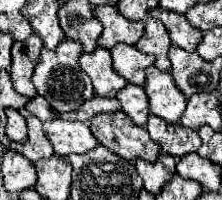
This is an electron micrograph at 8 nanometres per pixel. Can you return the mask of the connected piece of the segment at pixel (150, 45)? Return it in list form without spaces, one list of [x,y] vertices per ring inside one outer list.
[[[147,18],[145,20],[145,34],[135,46],[145,54],[155,56],[155,66],[161,72],[169,72],[171,64],[169,64],[167,52],[169,52],[171,40],[169,40],[169,34],[167,34],[167,30],[165,30],[165,26],[161,22],[157,22],[153,18]]]

